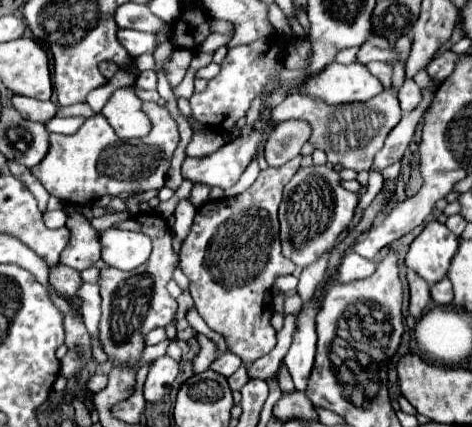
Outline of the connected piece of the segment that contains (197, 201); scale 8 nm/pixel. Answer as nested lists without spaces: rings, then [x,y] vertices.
[[[194,185],[194,187],[192,187],[190,201],[192,201],[196,207],[202,207],[208,199],[210,199],[210,187],[208,187],[208,185]]]

